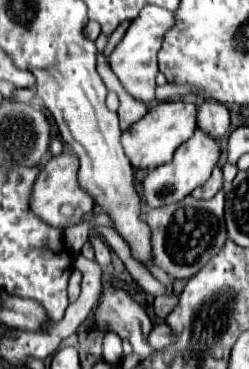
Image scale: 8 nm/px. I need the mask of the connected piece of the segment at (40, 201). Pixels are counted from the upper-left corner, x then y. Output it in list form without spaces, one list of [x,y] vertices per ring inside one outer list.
[[[65,150],[59,156],[53,156],[39,172],[39,178],[33,186],[31,208],[49,226],[65,226],[67,228],[67,226],[79,224],[83,220],[83,214],[89,214],[93,210],[93,196],[87,194],[79,186],[77,172],[79,172],[79,158],[71,150]]]

